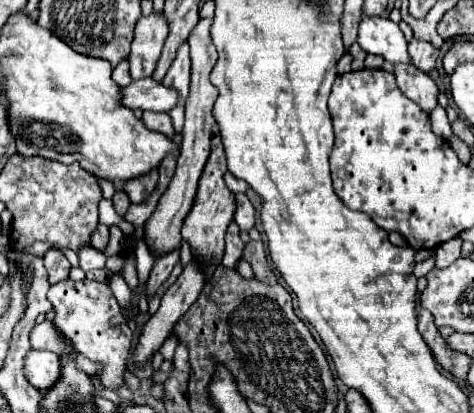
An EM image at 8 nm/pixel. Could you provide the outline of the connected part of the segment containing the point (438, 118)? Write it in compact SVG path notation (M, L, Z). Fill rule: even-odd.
M437 106L431 114L429 114L429 118L431 118L431 126L433 126L433 132L437 132L441 138L451 138L451 126L449 126L449 120L447 120L447 114L445 114L445 110L441 108L441 106Z

